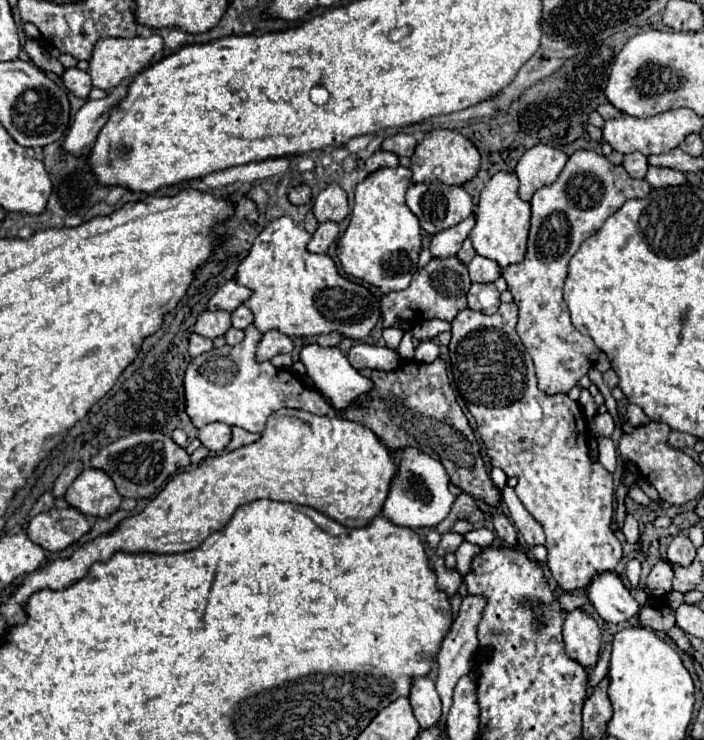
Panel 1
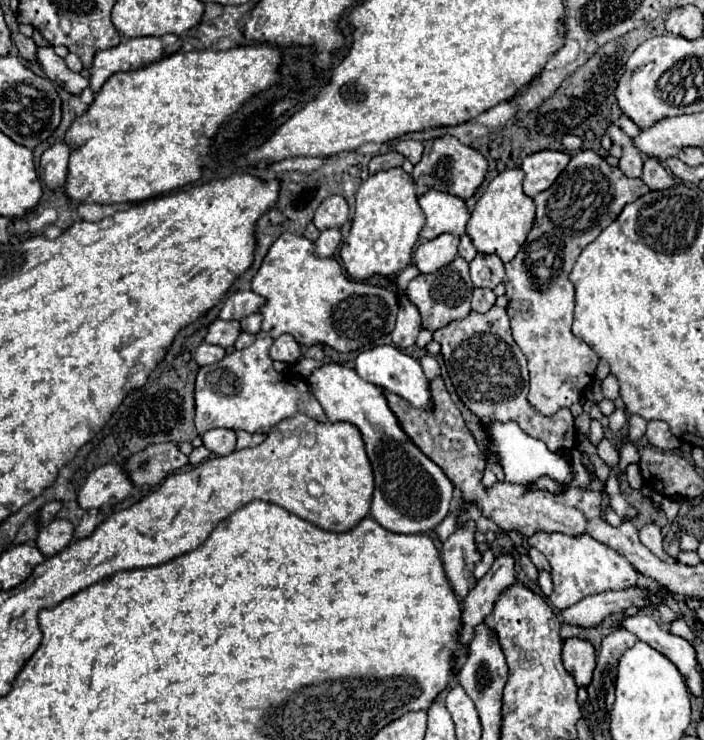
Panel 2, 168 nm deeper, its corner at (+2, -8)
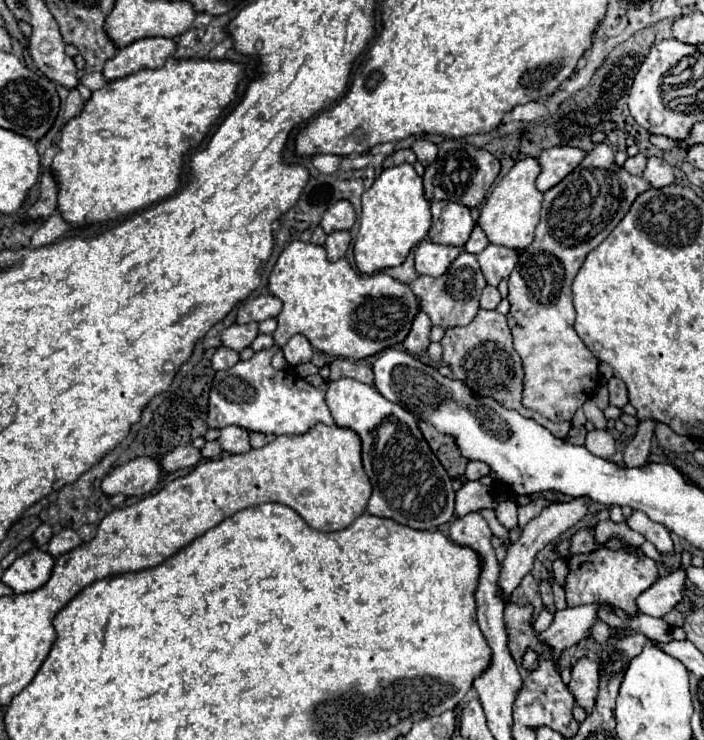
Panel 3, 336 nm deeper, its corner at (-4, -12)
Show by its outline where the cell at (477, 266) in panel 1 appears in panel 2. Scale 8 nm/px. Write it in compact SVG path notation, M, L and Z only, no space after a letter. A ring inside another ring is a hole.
M477 254L471 260L471 280L475 288L495 288L505 276L503 262L499 256L487 256L487 254Z

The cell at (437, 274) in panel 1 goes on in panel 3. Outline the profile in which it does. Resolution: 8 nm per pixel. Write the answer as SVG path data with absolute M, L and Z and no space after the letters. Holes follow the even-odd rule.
M463 250L443 276L439 276L439 278L419 276L409 286L411 286L413 294L417 296L421 310L429 314L431 324L447 330L453 326L467 326L475 318L475 314L479 310L479 296L487 284L485 284L481 270L479 270L477 258Z

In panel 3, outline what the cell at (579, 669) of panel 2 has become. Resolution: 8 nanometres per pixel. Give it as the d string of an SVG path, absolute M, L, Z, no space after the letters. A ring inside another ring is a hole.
M587 656L577 660L571 668L571 682L569 690L573 692L577 704L585 708L585 712L591 712L595 698L597 698L597 686L599 686L599 666L595 660L589 660Z

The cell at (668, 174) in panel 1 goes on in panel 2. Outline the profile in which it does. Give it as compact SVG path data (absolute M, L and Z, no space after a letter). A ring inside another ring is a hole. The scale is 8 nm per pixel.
M647 158L643 166L641 180L651 188L651 190L665 190L673 186L673 176L671 172L657 160L657 158Z

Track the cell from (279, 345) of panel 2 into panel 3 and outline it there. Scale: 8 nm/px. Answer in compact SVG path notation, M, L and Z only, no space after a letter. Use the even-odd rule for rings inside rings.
M299 334L293 336L281 350L283 350L285 360L287 360L291 366L309 362L311 356L313 356L313 348L311 348L311 344L307 342L305 336L299 336Z

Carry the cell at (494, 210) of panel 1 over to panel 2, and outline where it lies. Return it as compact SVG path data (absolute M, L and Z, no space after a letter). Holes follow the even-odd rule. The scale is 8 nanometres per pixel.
M507 168L499 176L495 176L485 194L477 200L473 214L467 222L467 234L471 236L477 252L483 254L497 254L505 264L515 258L519 248L523 246L531 226L535 220L535 204L523 192L523 170L521 168Z

